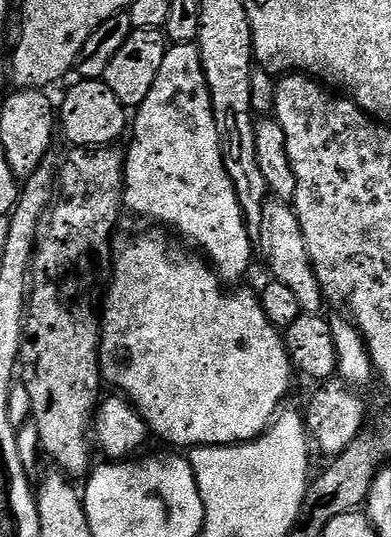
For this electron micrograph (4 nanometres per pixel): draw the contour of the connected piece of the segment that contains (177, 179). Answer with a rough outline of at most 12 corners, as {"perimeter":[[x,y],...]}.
{"perimeter":[[166,49],[136,107],[124,209],[226,283],[254,239],[201,49]]}

